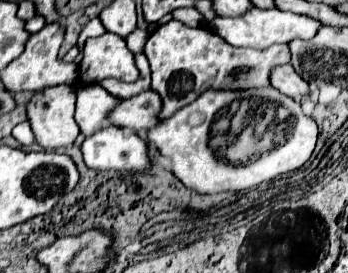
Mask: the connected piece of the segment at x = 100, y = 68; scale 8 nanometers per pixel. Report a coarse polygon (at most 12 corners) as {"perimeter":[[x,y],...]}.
{"perimeter":[[115,33],[87,39],[79,81],[135,81],[133,53]]}

